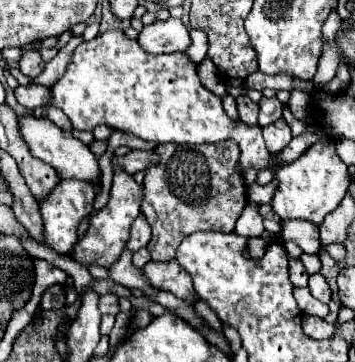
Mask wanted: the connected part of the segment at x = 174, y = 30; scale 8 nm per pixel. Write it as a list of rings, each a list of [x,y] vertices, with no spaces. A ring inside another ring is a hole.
[[[169,18],[165,22],[157,20],[139,32],[139,46],[153,54],[169,54],[177,50],[187,50],[191,46],[189,28],[177,20]]]

